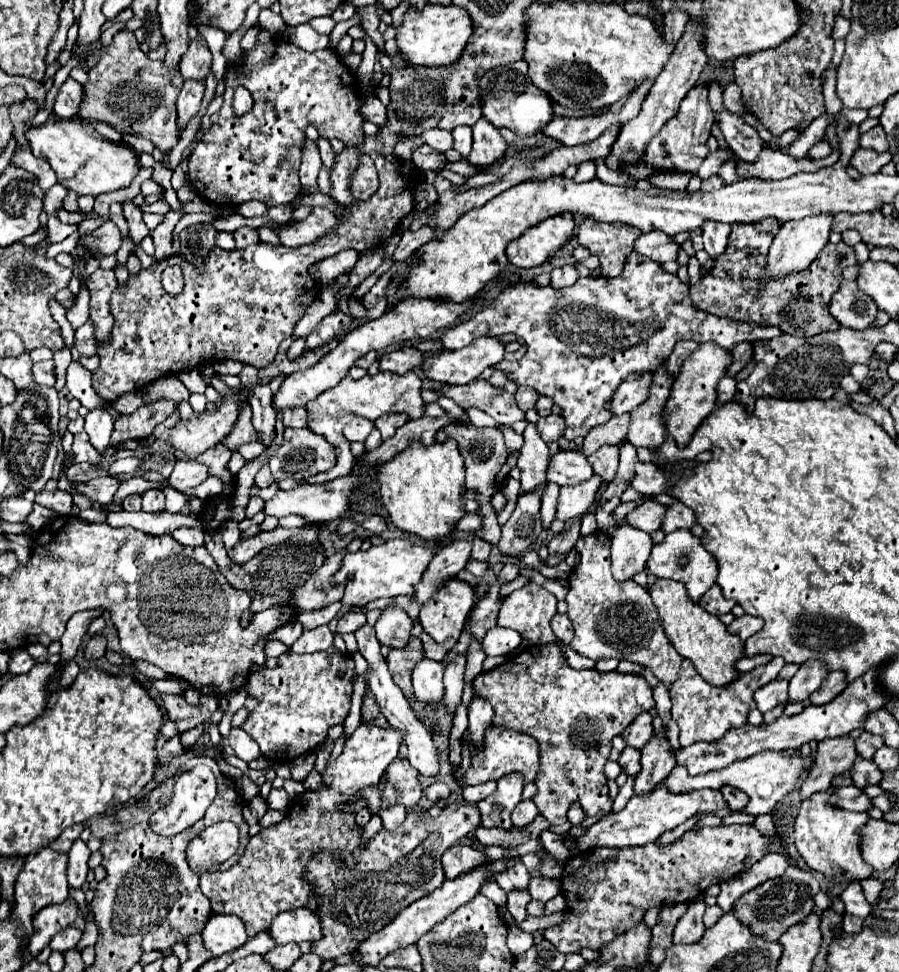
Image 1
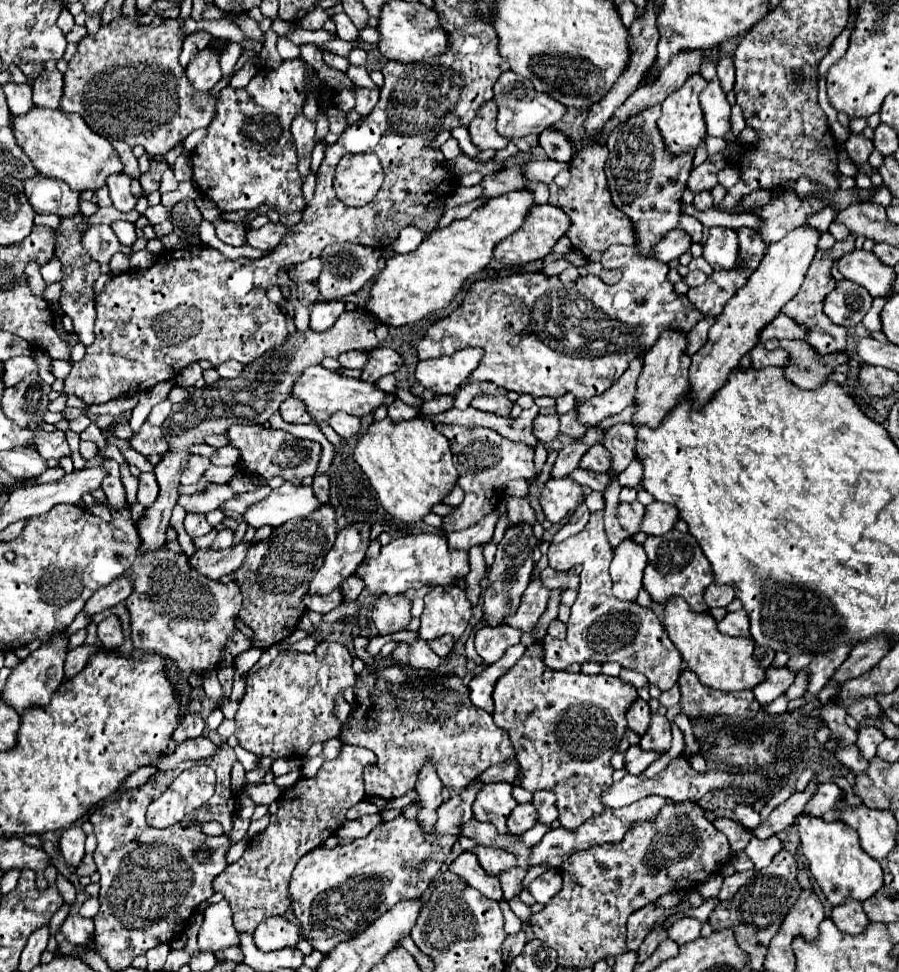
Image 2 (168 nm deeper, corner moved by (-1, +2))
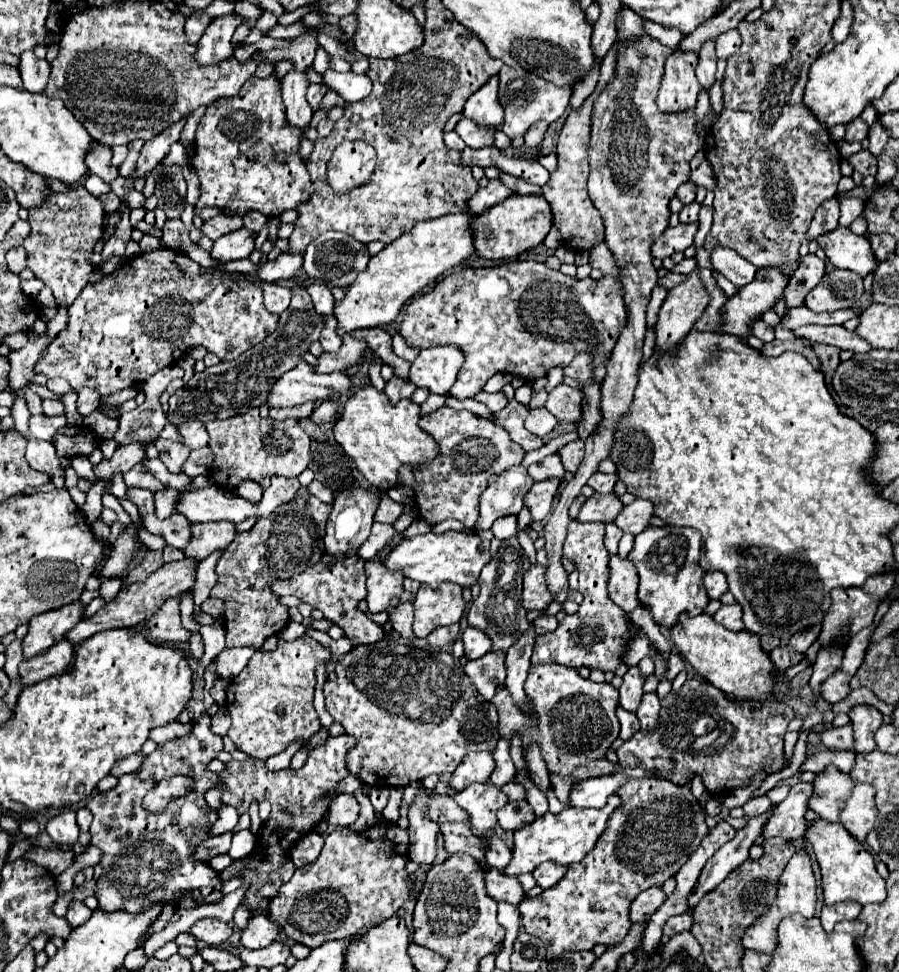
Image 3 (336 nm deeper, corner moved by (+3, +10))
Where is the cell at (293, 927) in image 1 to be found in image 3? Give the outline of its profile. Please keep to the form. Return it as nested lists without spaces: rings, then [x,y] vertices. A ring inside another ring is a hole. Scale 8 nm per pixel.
[[[255,915],[241,931],[239,941],[245,949],[263,949],[271,945],[277,935],[279,935],[279,927],[267,915]]]

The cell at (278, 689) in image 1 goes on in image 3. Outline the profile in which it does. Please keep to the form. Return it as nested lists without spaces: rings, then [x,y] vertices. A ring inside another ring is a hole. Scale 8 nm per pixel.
[[[309,635],[295,641],[279,639],[273,651],[253,653],[247,667],[231,679],[227,689],[227,713],[231,717],[227,735],[239,751],[265,761],[267,757],[281,753],[291,741],[309,741],[311,735],[317,733],[321,723],[313,709],[313,691],[315,667],[321,661],[329,663],[331,653]],[[279,703],[285,707],[285,717],[279,717],[275,711]]]

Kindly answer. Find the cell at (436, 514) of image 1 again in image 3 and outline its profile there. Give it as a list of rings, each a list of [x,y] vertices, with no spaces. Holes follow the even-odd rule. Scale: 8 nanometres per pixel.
[[[363,385],[345,401],[343,413],[335,421],[333,435],[343,451],[357,463],[365,479],[379,491],[397,485],[399,465],[427,465],[439,449],[435,441],[419,429],[419,405],[411,399],[401,399],[397,405],[391,405],[387,395],[379,393],[373,385]]]

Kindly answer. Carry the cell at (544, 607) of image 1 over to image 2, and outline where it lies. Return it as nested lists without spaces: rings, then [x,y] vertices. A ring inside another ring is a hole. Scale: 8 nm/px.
[[[533,579],[527,585],[517,611],[513,615],[505,617],[507,625],[511,625],[511,627],[515,627],[515,629],[519,629],[523,633],[521,635],[523,645],[535,643],[533,631],[537,629],[537,623],[539,623],[541,615],[547,611],[549,595],[551,595],[551,591],[539,579]]]

